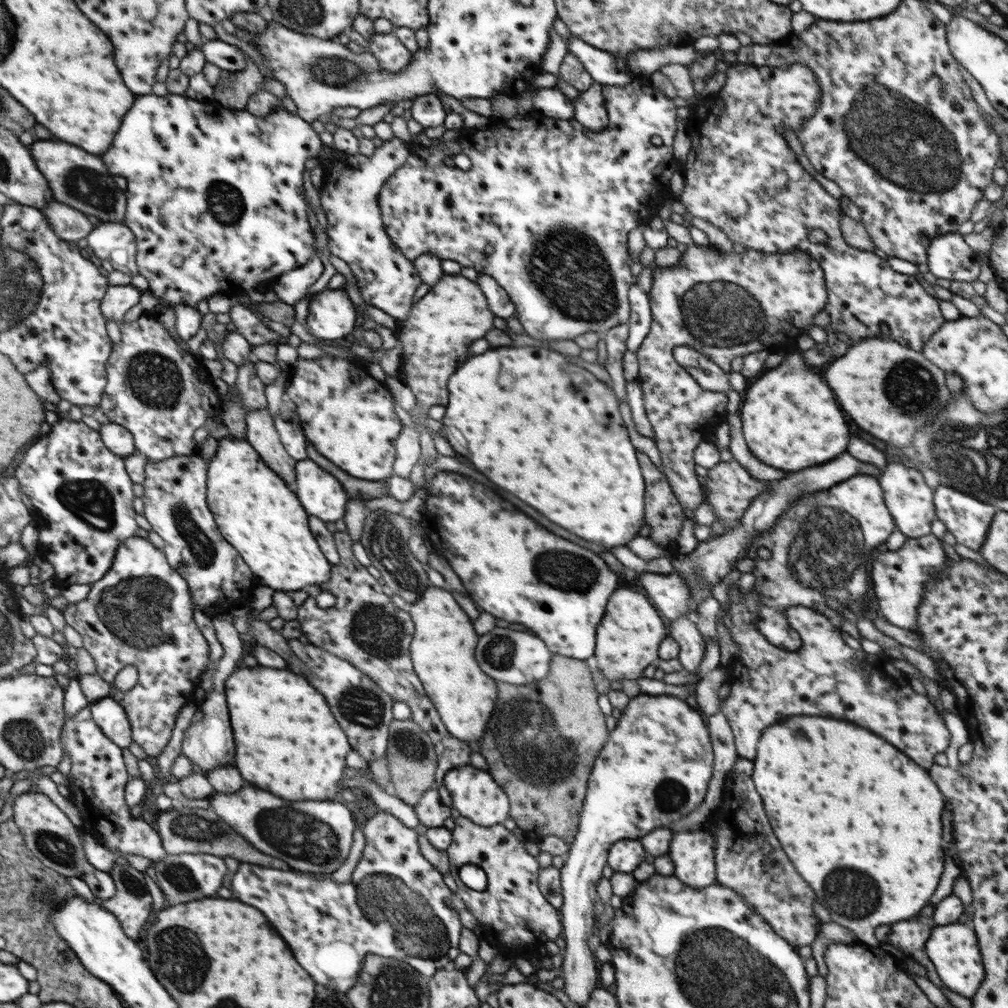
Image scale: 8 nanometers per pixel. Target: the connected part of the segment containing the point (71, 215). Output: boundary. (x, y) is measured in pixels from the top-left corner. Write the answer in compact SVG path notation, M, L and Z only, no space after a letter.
M55 198L39 211L48 223L52 224L54 234L62 241L77 242L89 237L95 229L86 214L78 211L77 208L56 201Z

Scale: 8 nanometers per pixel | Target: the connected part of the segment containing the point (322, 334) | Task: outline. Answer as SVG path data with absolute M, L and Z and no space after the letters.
M344 288L324 289L311 295L308 302L306 322L316 339L322 342L345 339L354 330L358 314Z

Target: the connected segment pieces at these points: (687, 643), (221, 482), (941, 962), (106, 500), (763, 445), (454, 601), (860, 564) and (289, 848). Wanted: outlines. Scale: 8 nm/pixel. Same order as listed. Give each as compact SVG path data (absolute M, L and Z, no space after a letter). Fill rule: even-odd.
M686 615L668 622L668 635L679 644L684 673L695 673L703 659L706 648L705 640L698 631L695 621ZM672 622L672 624L670 624Z
M227 436L219 440L218 452L209 464L209 506L218 514L217 526L222 526L232 546L238 546L264 586L292 593L310 584L321 585L331 577L332 564L320 552L296 494L262 460L244 439Z
M963 919L946 926L934 927L930 938L925 942L925 949L944 986L972 999L984 980L985 968L976 933L970 927L968 920Z
M58 419L51 424L50 431L44 434L30 450L26 450L22 462L12 474L18 480L21 491L30 498L35 511L39 542L37 556L46 559L55 570L54 580L60 589L71 584L88 584L100 580L114 562L116 549L124 540L132 536L148 538L149 532L138 528L132 510L132 484L125 459L110 452L101 434L88 427L83 421Z
M790 354L778 368L747 388L744 404L738 411L750 452L772 468L798 472L846 452L850 430L834 392L804 364L800 354Z
M429 586L421 597L407 607L412 622L415 626L413 639L411 640L411 659L413 669L418 675L422 686L438 712L446 730L463 742L475 742L483 737L484 728L488 718L496 706L496 682L484 674L474 660L474 648L478 642L478 634L472 628L472 620L464 614L457 596L450 590Z
M854 475L830 490L795 500L788 514L782 513L770 530L756 535L745 552L745 557L755 562L753 590L757 590L761 598L755 625L760 634L770 644L789 651L792 640L785 612L789 606L798 605L826 615L841 629L844 617L830 608L826 598L834 598L846 608L854 602L862 604L866 594L870 594L870 551L882 546L894 530L897 526L885 505L882 487L874 476ZM759 548L768 548L770 557L759 557Z
M244 786L234 794L215 792L207 797L210 800L210 810L214 811L220 820L230 824L234 830L244 835L258 850L283 860L291 869L308 873L333 873L346 862L345 856L352 846L352 834L356 831L357 817L354 811L336 800L316 802L286 802L266 790Z

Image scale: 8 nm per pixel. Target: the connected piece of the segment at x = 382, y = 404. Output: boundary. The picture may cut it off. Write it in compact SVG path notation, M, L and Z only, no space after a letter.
M327 353L312 360L298 357L286 396L302 418L307 440L324 458L361 480L384 482L392 476L395 440L404 426L394 411L392 394L369 375L367 365Z

